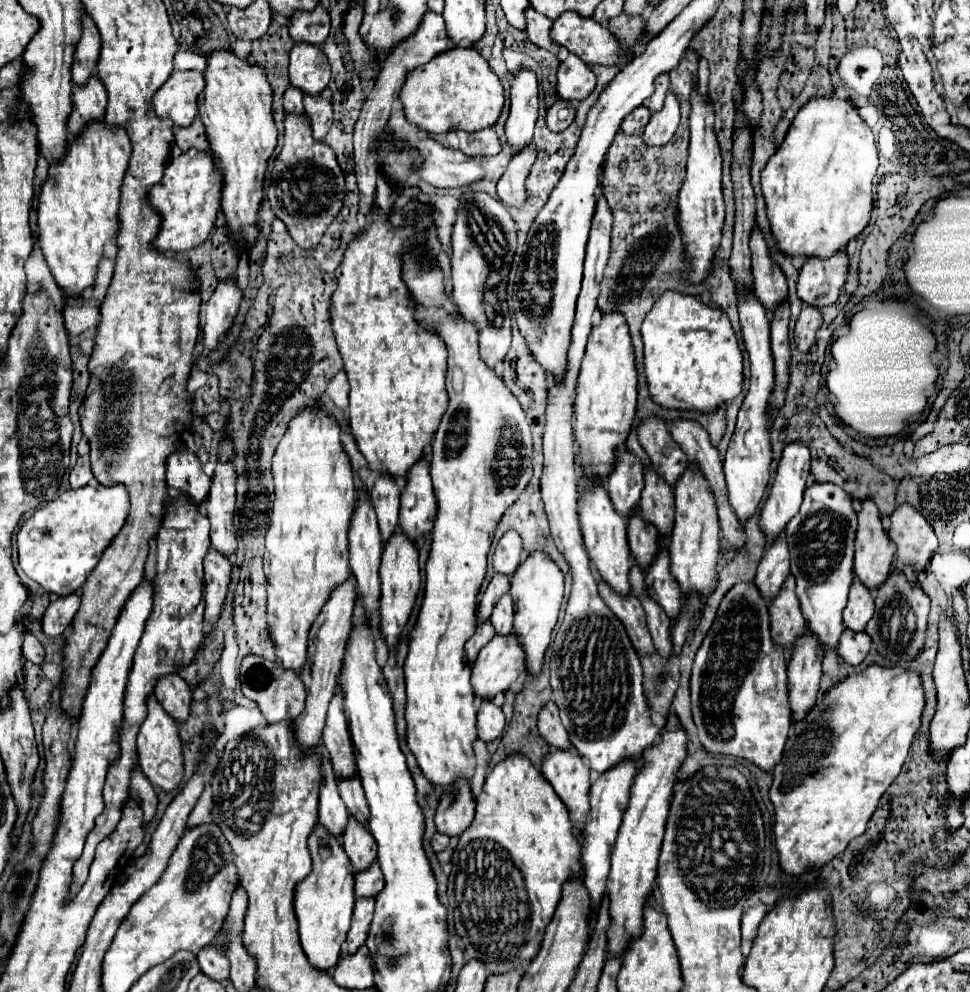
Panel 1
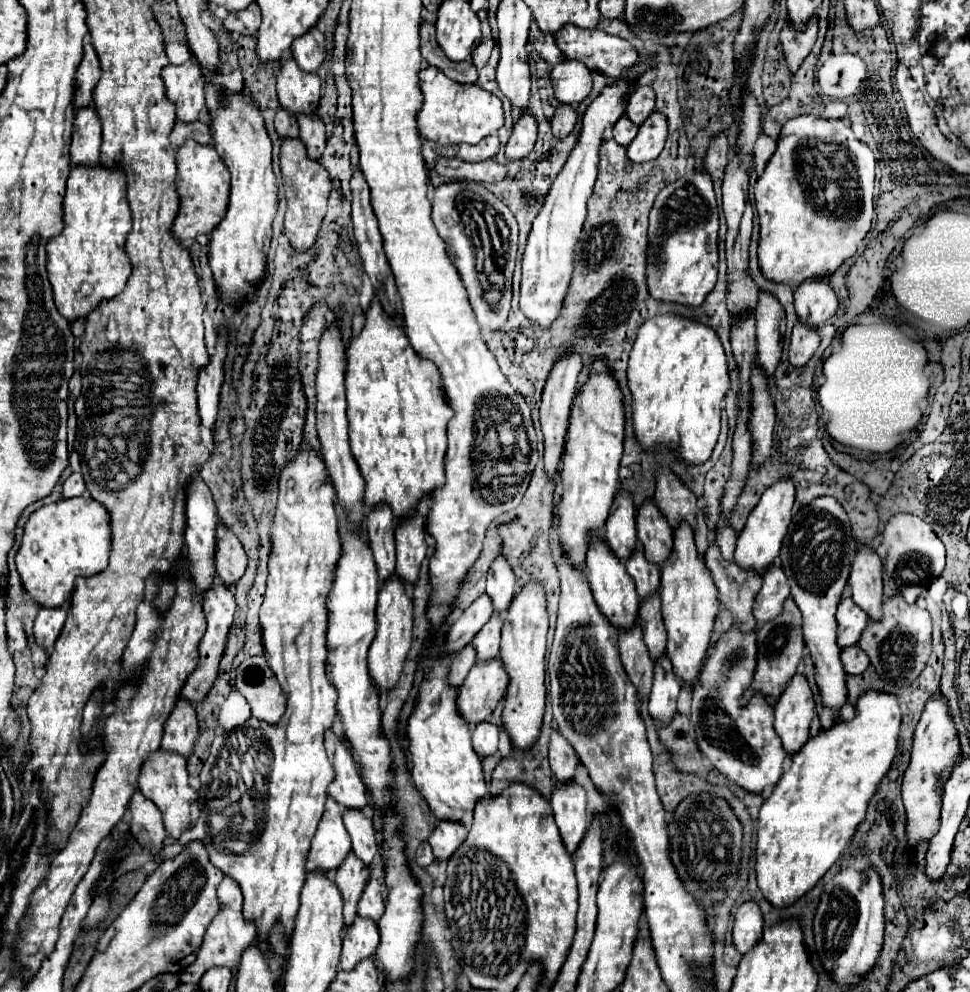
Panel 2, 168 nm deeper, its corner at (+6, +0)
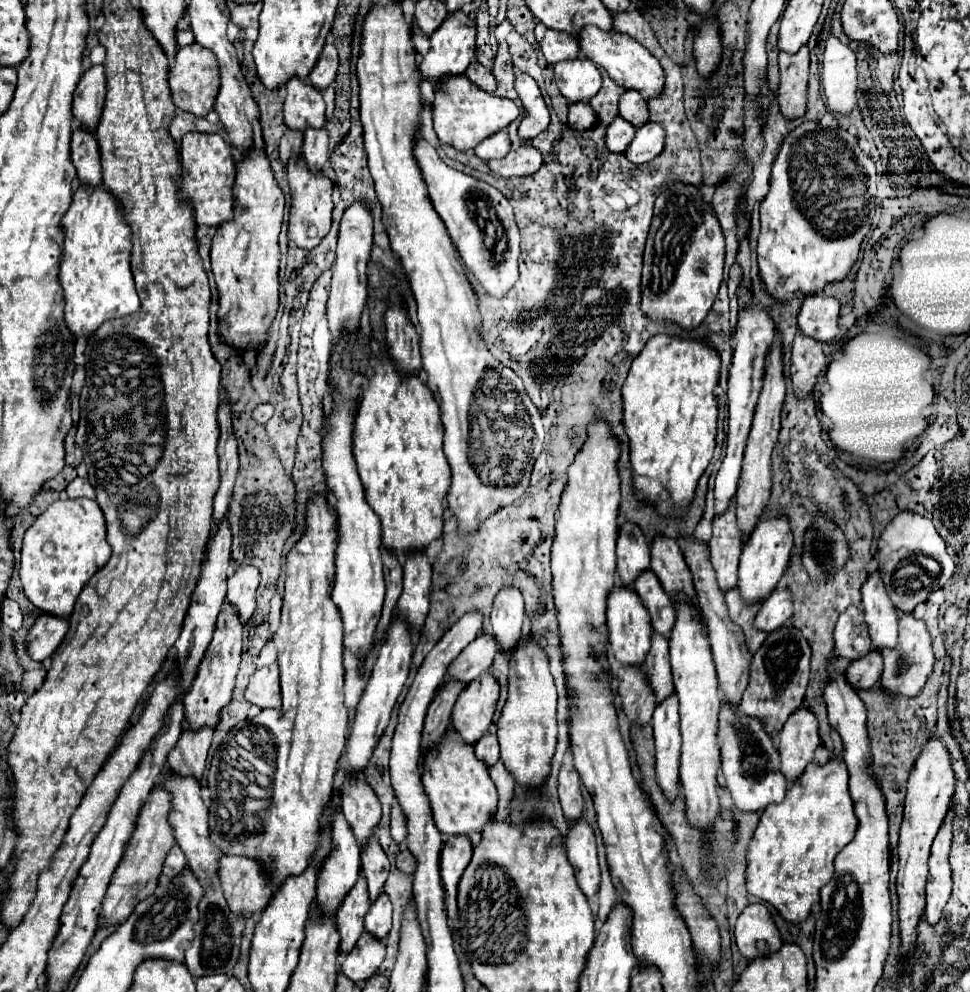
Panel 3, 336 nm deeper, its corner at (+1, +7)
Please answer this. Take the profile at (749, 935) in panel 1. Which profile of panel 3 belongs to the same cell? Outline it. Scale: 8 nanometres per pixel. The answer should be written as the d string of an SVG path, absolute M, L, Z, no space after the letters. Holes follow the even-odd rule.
M751 904L741 912L735 924L735 940L747 960L769 956L783 946L779 930L763 904Z

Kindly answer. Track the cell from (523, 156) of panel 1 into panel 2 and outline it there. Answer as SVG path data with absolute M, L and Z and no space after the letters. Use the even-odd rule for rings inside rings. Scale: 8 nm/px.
M526 111L516 121L512 137L506 143L506 159L522 161L526 155L530 155L534 143L536 143L536 119L532 117L530 111Z

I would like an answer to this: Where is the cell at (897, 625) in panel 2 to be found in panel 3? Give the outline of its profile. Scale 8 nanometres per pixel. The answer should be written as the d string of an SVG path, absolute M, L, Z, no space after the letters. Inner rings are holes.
M903 614L899 620L899 646L893 650L883 650L881 652L885 660L885 668L881 674L881 688L887 692L895 692L907 698L913 698L919 694L919 690L925 686L931 670L933 670L933 648L931 648L931 636L927 632L925 622L915 620L913 614Z

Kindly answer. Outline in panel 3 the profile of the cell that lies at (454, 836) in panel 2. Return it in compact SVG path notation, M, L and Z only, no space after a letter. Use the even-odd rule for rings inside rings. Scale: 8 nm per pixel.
M449 838L441 850L441 880L445 888L445 912L449 920L457 918L457 886L463 870L469 866L473 846L467 838Z

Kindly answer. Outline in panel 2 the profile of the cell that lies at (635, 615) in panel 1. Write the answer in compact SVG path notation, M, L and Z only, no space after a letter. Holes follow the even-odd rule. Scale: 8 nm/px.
M634 623L630 629L620 631L620 659L622 665L630 677L630 681L638 689L638 697L648 697L652 687L652 657L646 649L646 643L642 641L642 629L638 629L638 623Z

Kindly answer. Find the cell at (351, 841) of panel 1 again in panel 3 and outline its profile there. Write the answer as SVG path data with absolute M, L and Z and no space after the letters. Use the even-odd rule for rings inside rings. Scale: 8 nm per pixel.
M361 874L357 884L353 886L353 890L345 896L343 906L335 914L337 932L341 936L339 952L351 952L353 946L357 944L357 940L361 938L363 918L365 918L369 906L371 906L371 902L369 902L369 894L367 894L367 882Z

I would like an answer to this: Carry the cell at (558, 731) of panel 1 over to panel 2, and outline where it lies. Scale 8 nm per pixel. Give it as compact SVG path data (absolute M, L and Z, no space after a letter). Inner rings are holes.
M552 729L552 733L550 733L548 759L550 759L550 769L552 769L558 783L568 781L568 779L574 777L578 757L576 757L572 745L556 729Z

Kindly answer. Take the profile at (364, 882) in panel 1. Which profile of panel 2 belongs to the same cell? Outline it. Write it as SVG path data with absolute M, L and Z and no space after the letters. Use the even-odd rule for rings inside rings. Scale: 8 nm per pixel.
M370 879L366 883L366 889L362 891L360 901L358 901L358 915L378 921L382 917L382 911L384 911L382 883L378 879Z

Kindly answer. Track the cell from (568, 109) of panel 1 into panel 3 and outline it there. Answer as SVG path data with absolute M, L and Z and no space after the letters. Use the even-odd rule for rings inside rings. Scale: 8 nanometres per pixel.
M575 102L569 106L569 128L573 130L589 130L595 124L595 112L589 102Z

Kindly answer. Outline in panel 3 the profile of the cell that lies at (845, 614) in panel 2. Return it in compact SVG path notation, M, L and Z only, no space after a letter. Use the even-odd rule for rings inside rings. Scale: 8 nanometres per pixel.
M849 606L837 620L835 632L835 652L841 658L857 660L871 650L871 638L867 634L867 624L863 620L863 610L859 606Z

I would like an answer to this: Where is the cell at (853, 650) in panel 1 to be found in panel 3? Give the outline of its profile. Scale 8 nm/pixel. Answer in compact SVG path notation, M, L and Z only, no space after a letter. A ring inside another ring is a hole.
M871 650L865 658L859 658L847 668L847 682L853 690L869 690L873 688L883 670L883 658L877 650Z

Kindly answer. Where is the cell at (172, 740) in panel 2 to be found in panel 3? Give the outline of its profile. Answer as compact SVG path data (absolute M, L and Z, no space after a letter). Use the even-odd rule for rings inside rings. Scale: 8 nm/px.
M185 728L177 746L169 752L167 764L171 766L171 770L179 772L181 776L193 776L201 780L207 764L211 738L213 738L213 730L209 728L201 728L197 732L191 732L189 728Z

